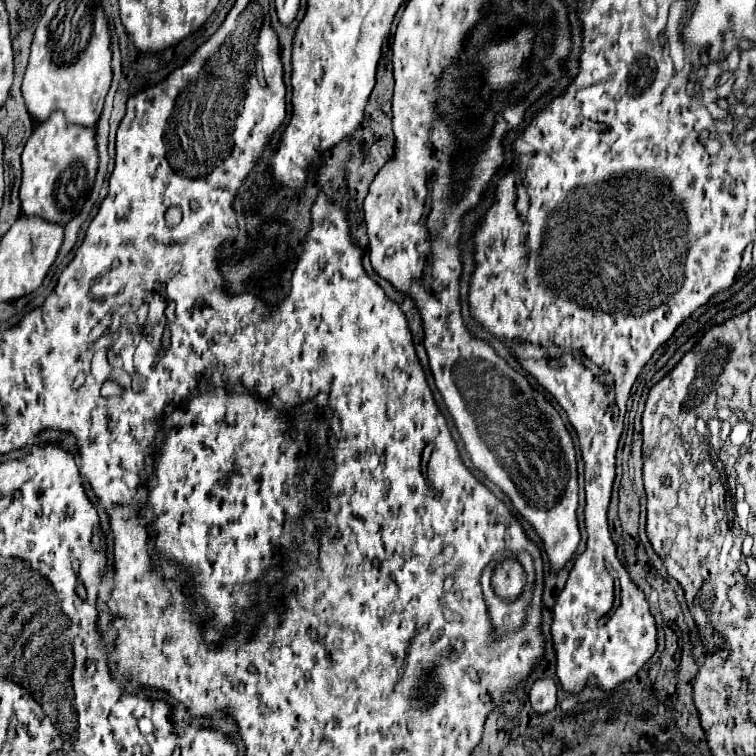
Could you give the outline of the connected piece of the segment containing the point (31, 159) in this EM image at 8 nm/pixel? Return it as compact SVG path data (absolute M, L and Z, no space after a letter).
M60 111L52 113L48 121L34 127L34 133L22 151L22 211L26 215L36 215L46 221L66 225L80 213L82 205L90 197L96 171L98 151L94 129L68 123Z

